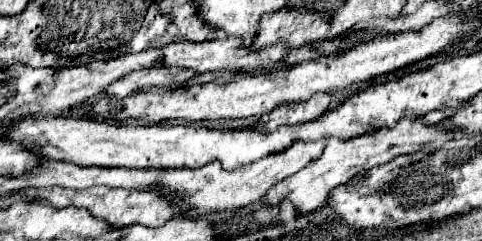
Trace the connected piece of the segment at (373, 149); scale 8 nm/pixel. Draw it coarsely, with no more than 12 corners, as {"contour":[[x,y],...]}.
{"contour":[[425,119],[329,139],[321,159],[263,199],[311,213],[335,187],[453,137]]}

